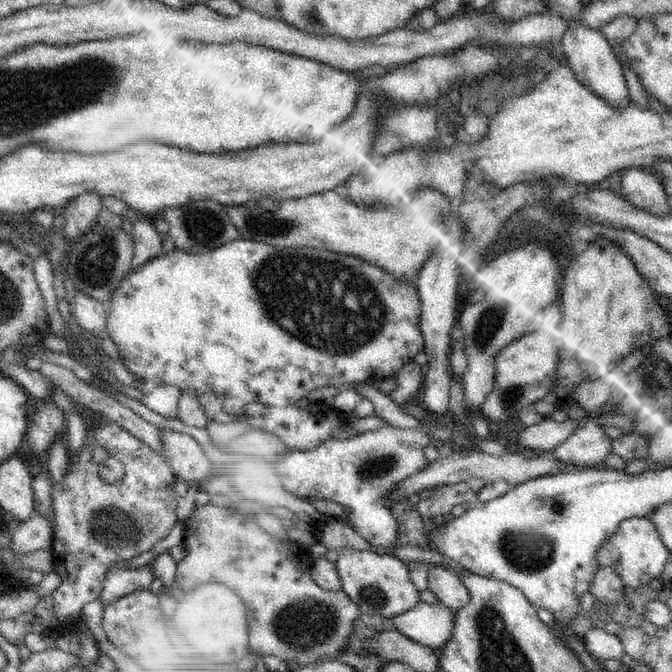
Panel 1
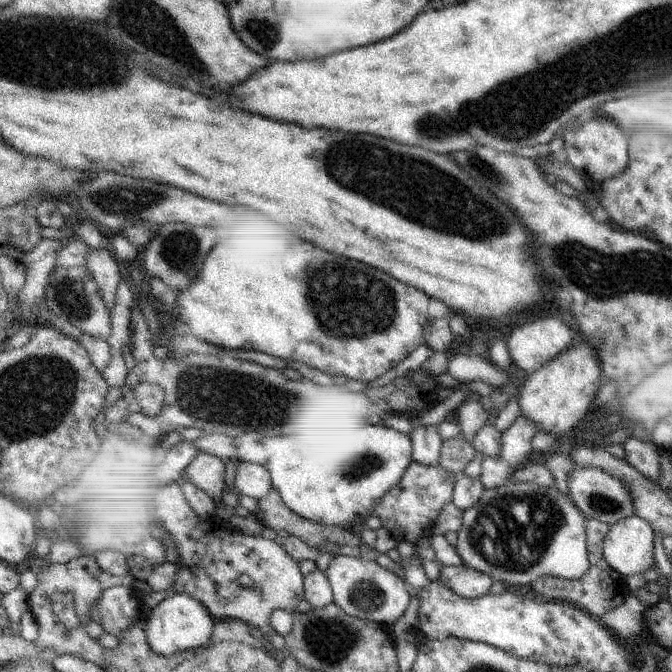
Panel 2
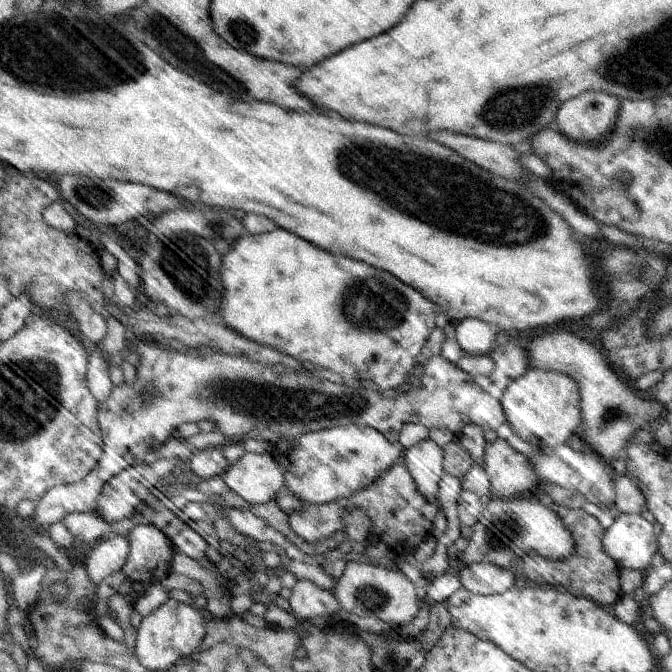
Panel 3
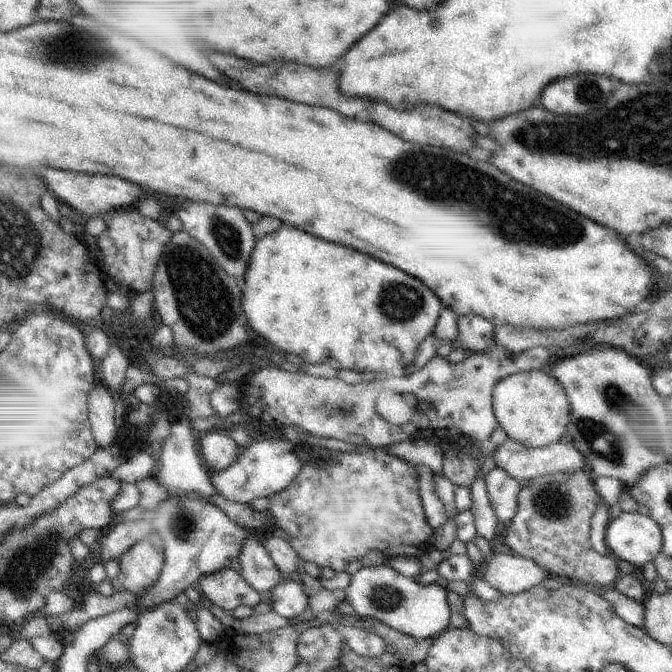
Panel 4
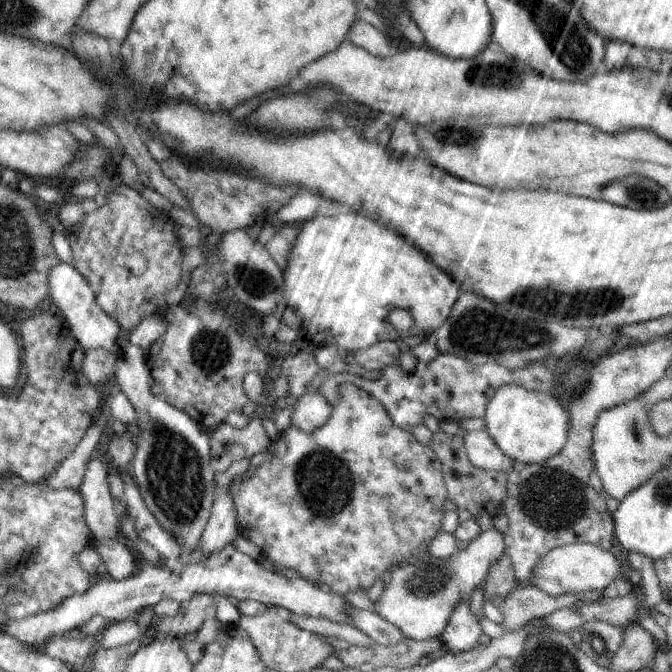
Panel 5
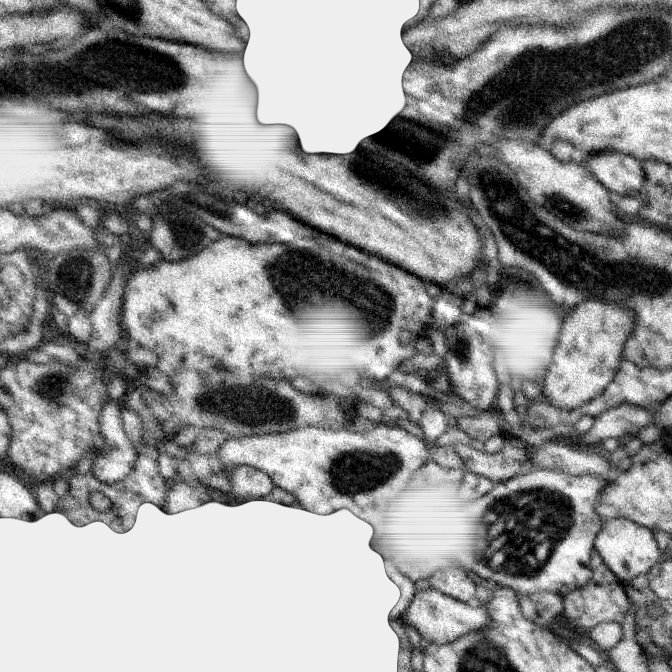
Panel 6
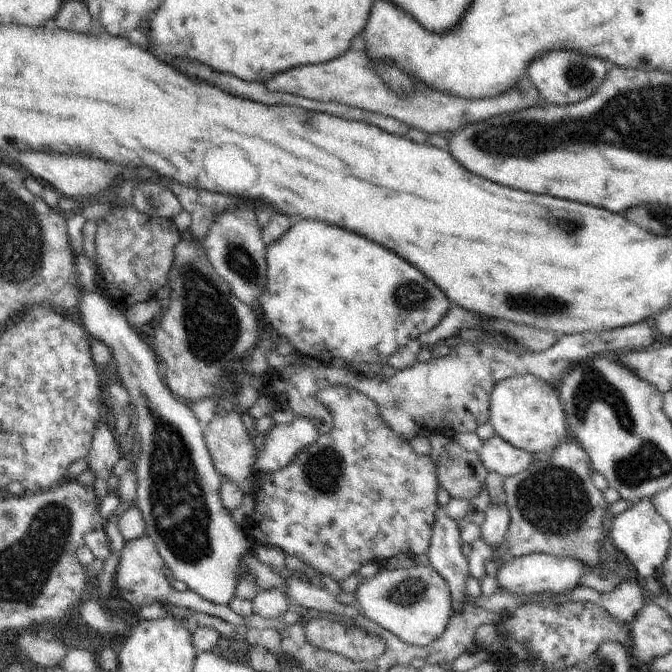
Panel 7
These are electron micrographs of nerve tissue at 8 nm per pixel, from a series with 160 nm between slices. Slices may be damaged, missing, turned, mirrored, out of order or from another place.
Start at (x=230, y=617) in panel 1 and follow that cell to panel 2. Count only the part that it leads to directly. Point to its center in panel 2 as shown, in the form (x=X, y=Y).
(x=180, y=624)

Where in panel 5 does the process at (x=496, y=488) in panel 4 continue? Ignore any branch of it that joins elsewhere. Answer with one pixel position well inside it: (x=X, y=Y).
(x=420, y=598)

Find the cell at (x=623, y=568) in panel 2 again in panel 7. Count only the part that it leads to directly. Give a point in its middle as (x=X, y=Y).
(x=645, y=537)

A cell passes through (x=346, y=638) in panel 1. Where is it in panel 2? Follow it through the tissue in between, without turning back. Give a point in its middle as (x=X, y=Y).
(x=212, y=555)

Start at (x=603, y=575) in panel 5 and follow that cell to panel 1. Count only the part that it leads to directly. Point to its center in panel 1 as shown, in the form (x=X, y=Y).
(x=443, y=582)

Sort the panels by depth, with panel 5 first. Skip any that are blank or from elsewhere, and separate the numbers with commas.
5, 7, 4, 3, 2, 6, 1

